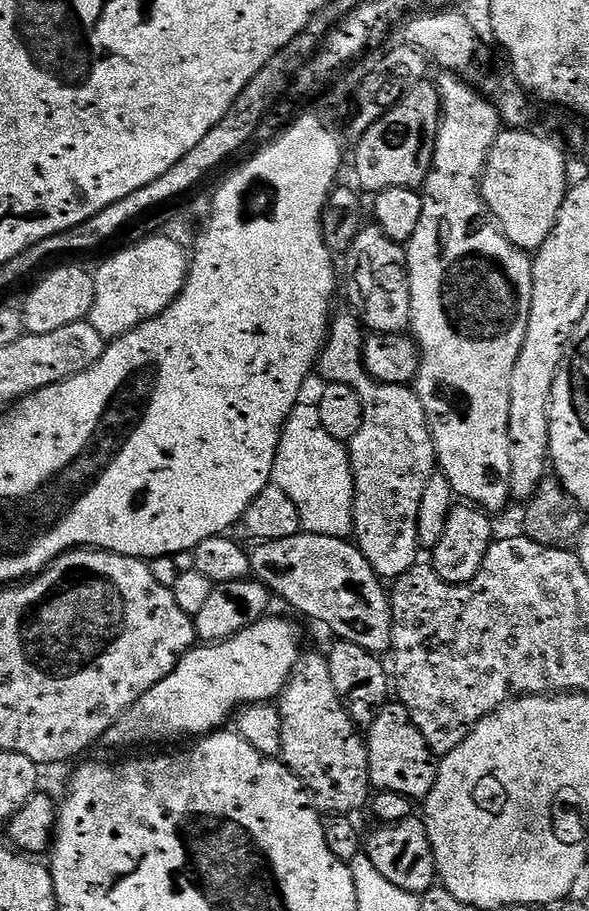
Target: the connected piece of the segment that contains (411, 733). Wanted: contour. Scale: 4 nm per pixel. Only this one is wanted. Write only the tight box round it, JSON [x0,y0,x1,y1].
[366,702,437,802]

